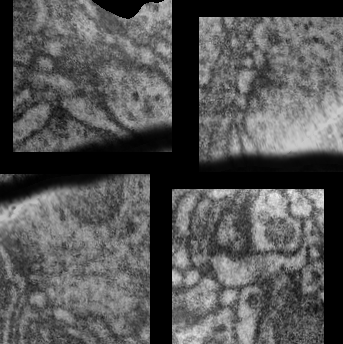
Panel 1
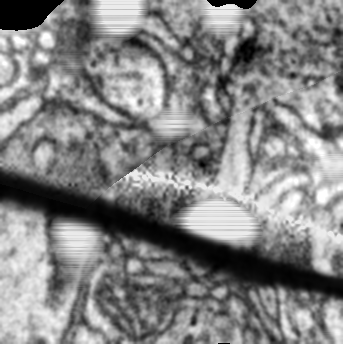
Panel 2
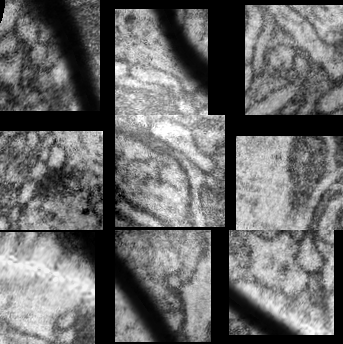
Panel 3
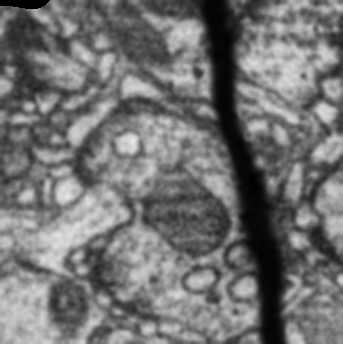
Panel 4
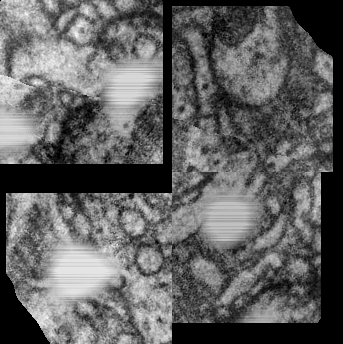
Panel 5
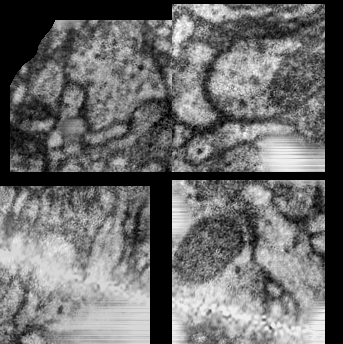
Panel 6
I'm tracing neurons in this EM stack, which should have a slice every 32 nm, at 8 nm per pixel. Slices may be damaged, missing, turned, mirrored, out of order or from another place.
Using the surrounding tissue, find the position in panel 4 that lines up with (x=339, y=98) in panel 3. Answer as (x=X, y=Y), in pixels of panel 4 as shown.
(x=321, y=156)

